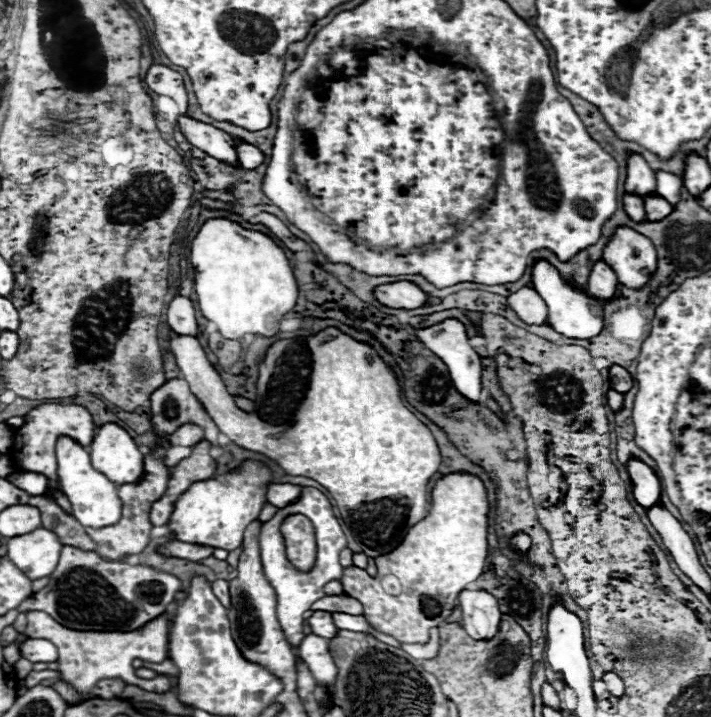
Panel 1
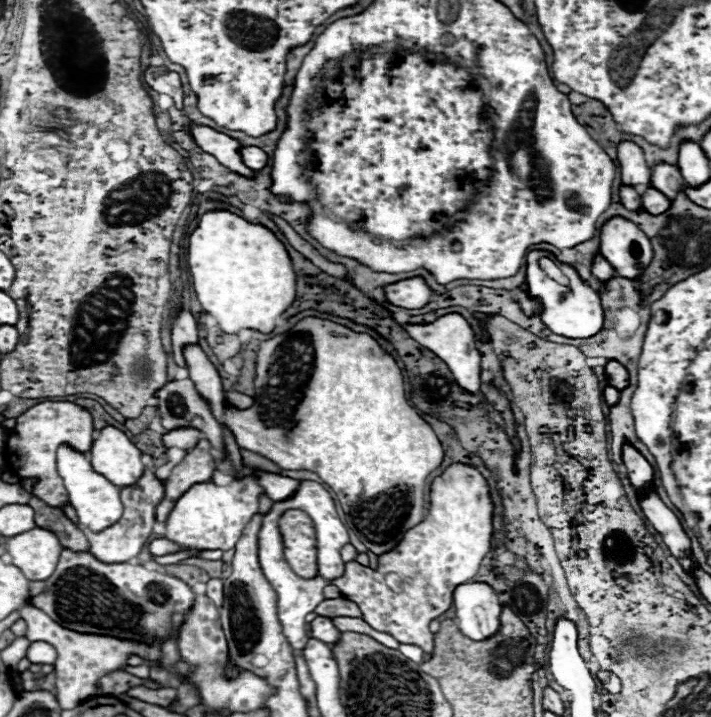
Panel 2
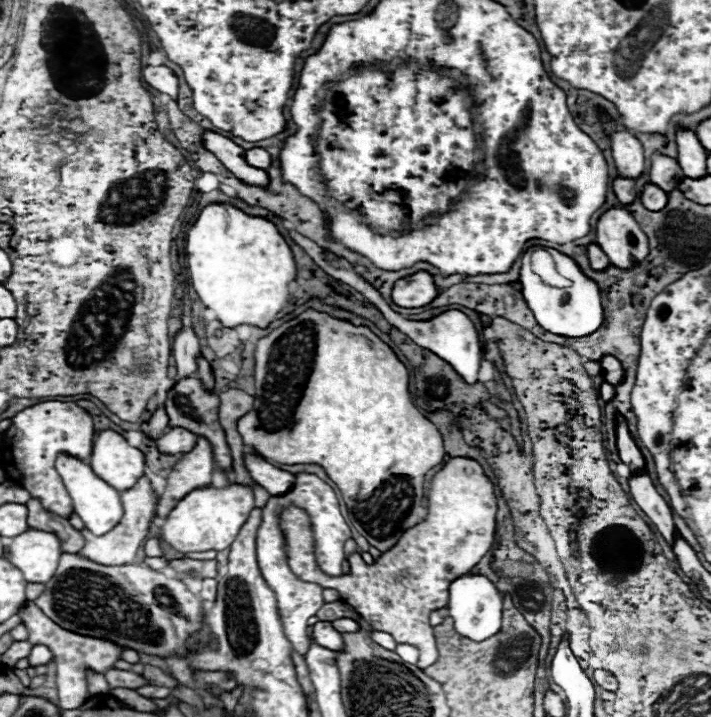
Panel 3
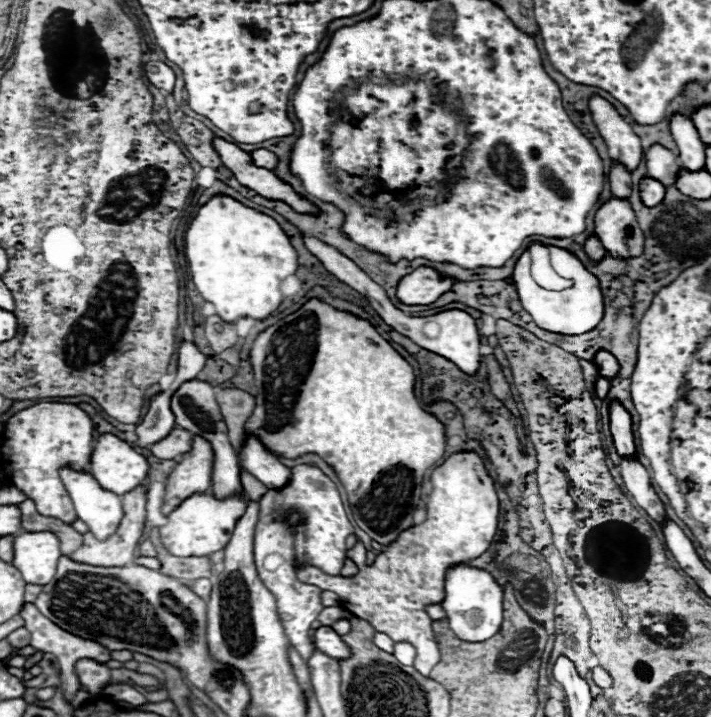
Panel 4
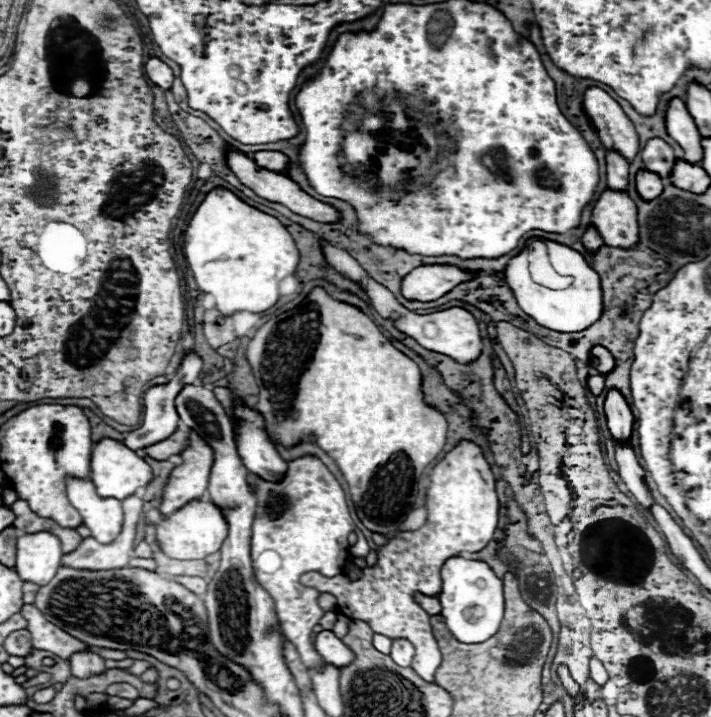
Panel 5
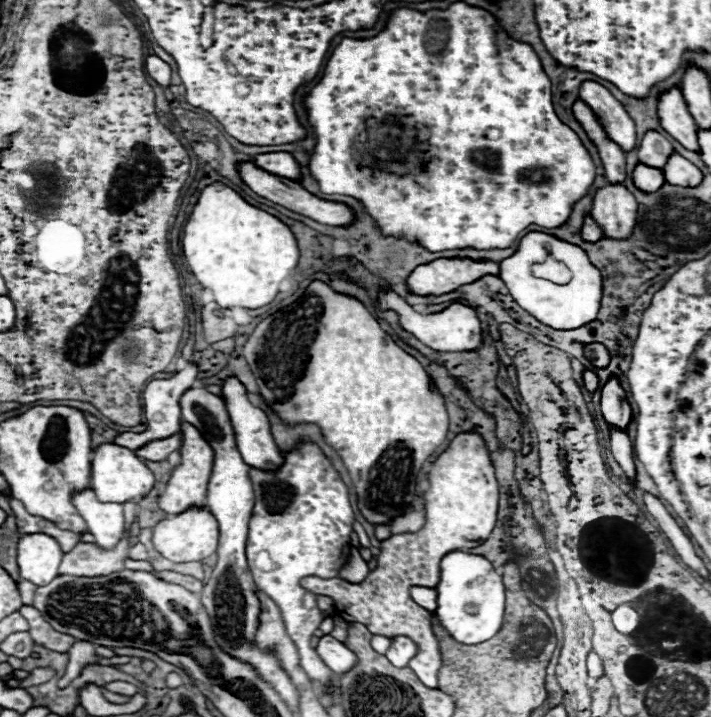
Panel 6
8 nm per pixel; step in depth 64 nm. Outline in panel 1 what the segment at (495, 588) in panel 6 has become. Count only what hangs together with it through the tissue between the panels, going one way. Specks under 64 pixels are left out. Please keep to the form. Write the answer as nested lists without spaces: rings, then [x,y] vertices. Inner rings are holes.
[[[462,590],[458,594],[458,606],[462,610],[460,626],[474,640],[490,640],[498,632],[500,608],[498,600],[486,590]]]

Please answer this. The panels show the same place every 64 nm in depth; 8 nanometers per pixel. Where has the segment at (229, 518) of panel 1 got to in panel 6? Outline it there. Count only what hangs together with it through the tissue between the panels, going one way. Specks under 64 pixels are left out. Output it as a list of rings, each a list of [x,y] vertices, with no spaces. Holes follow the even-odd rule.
[[[188,510],[184,514],[168,516],[152,528],[154,548],[172,562],[198,562],[208,558],[218,548],[218,522],[208,510]]]

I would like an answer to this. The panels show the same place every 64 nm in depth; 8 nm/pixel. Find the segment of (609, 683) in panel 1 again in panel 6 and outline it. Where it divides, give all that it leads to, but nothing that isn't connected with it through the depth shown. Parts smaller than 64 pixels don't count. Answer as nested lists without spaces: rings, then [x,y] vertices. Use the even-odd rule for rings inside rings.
[[[590,652],[590,654],[588,654],[586,666],[588,666],[588,676],[590,676],[590,678],[600,678],[600,676],[604,674],[602,660],[600,660],[600,658],[598,658],[594,652]]]

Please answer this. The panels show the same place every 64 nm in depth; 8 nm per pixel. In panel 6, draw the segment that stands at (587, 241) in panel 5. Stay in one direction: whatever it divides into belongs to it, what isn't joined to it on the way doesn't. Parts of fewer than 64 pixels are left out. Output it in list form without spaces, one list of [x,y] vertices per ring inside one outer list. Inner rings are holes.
[[[590,214],[584,216],[584,224],[582,224],[582,238],[588,242],[596,242],[602,236],[602,228],[594,222],[594,218]]]

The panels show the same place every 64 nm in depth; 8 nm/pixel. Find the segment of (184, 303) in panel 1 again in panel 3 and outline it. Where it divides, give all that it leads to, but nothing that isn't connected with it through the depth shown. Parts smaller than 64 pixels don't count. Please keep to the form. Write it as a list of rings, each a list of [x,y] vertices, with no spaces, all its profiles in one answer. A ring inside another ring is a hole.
[[[188,328],[188,330],[180,330],[174,338],[174,344],[172,344],[172,354],[174,354],[174,360],[176,360],[176,368],[178,368],[178,378],[176,380],[182,380],[184,376],[194,376],[196,370],[198,370],[198,364],[196,364],[196,358],[202,356],[200,354],[200,344],[198,344],[198,338],[194,336],[194,330]]]

